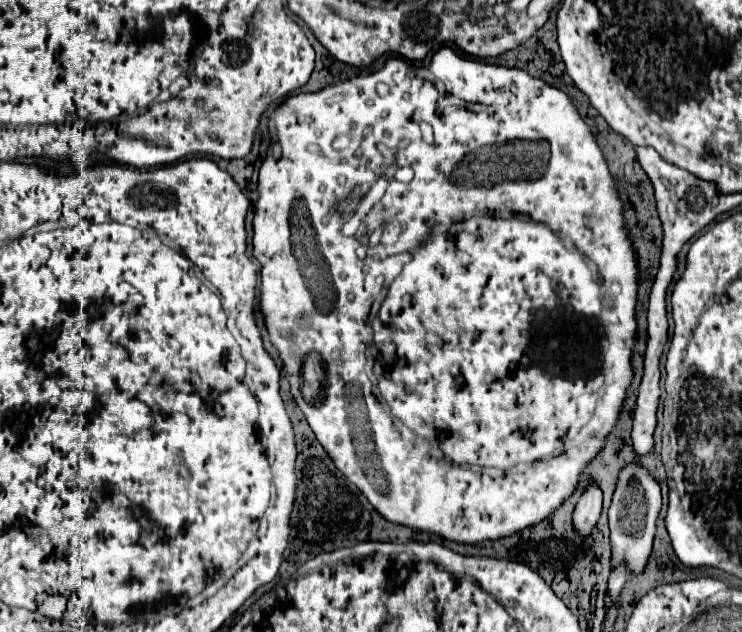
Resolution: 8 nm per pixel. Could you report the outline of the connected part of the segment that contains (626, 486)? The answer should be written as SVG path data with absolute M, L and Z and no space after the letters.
M640 462L626 464L616 482L616 490L612 496L612 504L608 510L610 522L610 542L612 542L612 560L610 566L624 566L628 576L638 576L644 572L648 558L652 554L652 542L656 534L656 520L662 508L662 492L658 480L648 472L648 468Z

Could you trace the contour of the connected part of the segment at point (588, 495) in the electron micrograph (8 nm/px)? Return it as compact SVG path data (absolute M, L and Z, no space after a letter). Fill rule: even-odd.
M590 482L584 488L584 492L582 492L582 496L580 496L580 500L574 508L574 526L576 526L576 530L584 536L590 536L594 524L598 522L600 510L602 510L602 490L598 488L596 482Z

